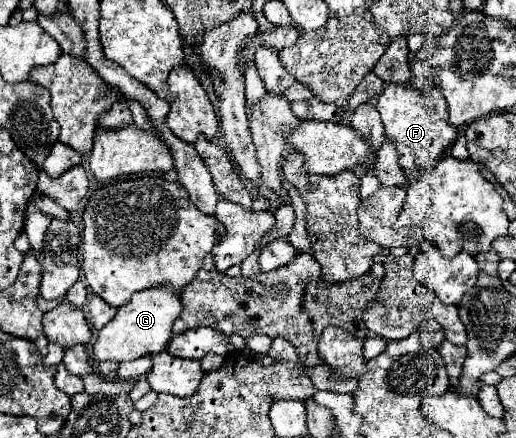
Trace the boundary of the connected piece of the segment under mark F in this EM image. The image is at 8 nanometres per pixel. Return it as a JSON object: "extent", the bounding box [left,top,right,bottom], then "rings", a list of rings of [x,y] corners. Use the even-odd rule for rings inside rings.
{"extent":[376,83,456,171],"rings":[[[388,83],[378,101],[376,107],[380,111],[386,137],[396,145],[398,151],[398,163],[402,169],[412,171],[418,167],[434,167],[442,157],[444,149],[456,141],[456,127],[448,123],[446,115],[446,103],[442,95],[426,95],[416,89],[410,89],[408,85]]]}

